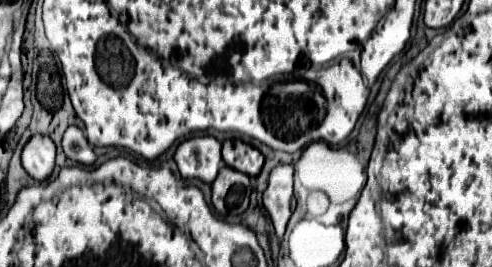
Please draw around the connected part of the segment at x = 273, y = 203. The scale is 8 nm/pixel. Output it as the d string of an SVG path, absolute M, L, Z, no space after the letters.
M281 164L271 170L269 186L263 192L263 206L273 220L279 240L283 240L287 222L293 214L293 200L293 166Z

